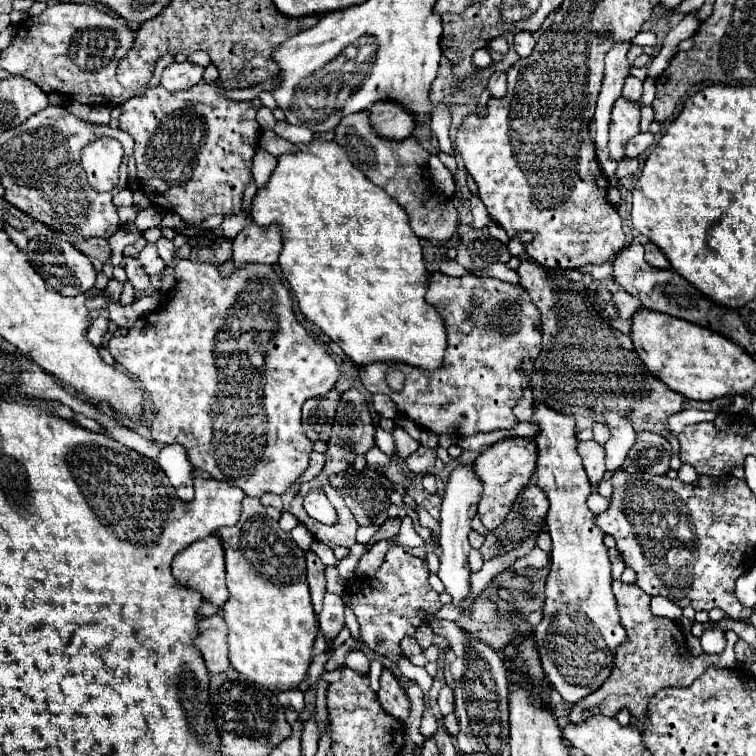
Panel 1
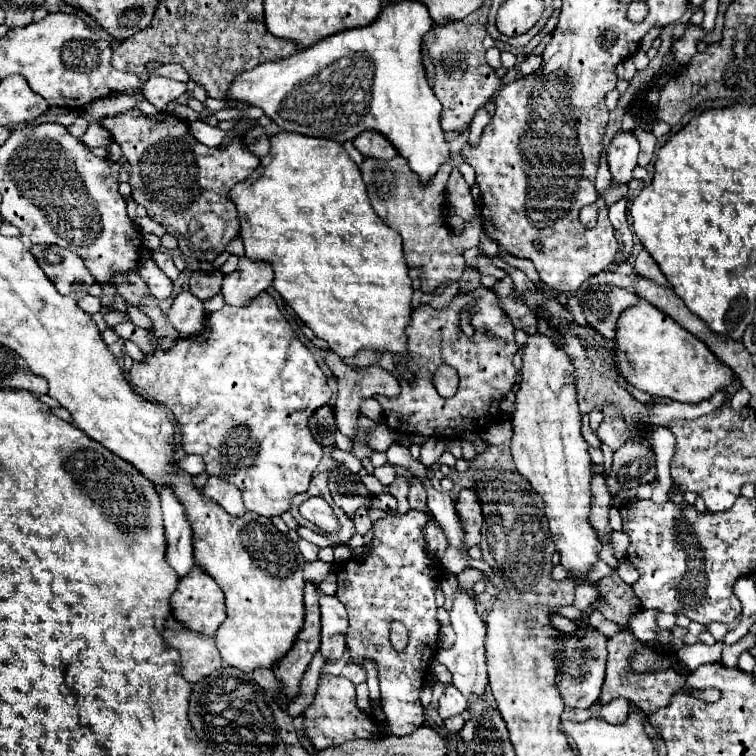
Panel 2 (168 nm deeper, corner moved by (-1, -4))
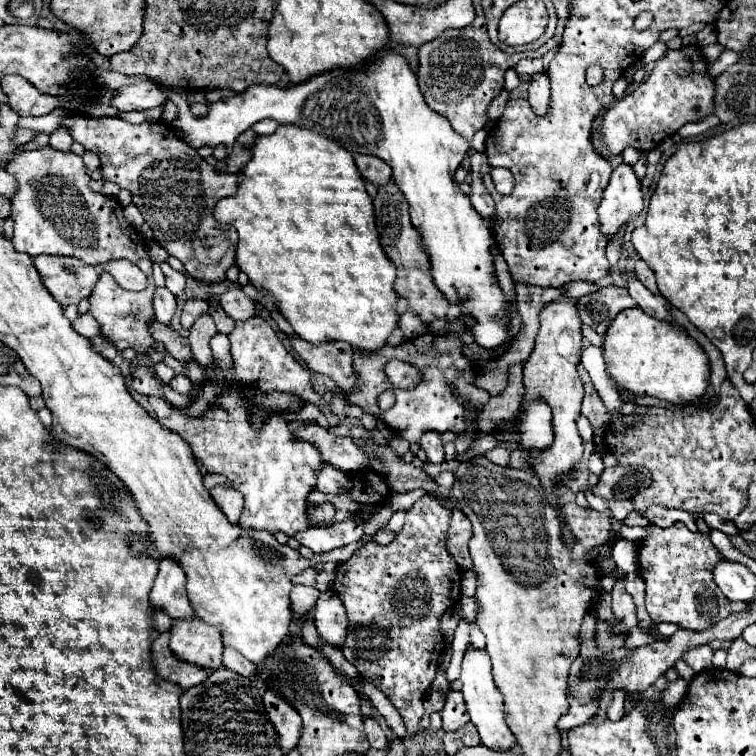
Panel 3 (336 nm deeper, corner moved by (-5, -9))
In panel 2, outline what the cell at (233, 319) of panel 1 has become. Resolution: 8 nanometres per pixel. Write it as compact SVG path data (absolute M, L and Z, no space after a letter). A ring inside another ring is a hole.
M261 292L261 296L257 296L249 306L241 306L241 308L235 308L235 306L223 306L219 312L213 312L213 314L207 314L207 324L205 324L205 330L199 334L199 336L191 336L191 338L181 338L175 342L175 346L169 350L169 352L163 352L163 350L157 350L153 356L147 356L147 362L139 364L135 362L135 366L131 368L129 372L131 376L131 384L143 392L147 392L155 402L159 404L165 404L171 408L171 412L175 414L175 420L179 422L179 430L181 430L181 446L187 454L199 454L205 464L207 464L207 472L209 474L215 474L215 476L221 476L223 480L235 484L241 492L243 492L243 502L245 502L245 508L247 512L255 512L259 516L265 516L265 518L273 518L273 516L281 516L283 512L289 512L291 508L291 500L295 494L301 494L301 492L307 492L309 488L309 480L311 476L315 474L319 462L321 462L321 456L323 456L323 446L317 444L309 432L309 416L325 406L329 400L331 400L331 390L329 390L329 384L327 384L327 376L321 372L319 364L315 362L313 354L303 346L303 342L295 336L295 330L291 328L291 324L281 316L275 300L267 294L267 292Z

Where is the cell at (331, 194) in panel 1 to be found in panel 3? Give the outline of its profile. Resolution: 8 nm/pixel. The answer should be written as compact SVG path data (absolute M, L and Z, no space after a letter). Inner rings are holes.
M281 125L273 135L257 137L253 159L241 173L239 191L215 205L215 219L235 225L239 233L239 269L247 273L255 287L263 287L275 297L279 311L301 339L313 345L345 341L363 353L381 351L387 337L399 327L395 291L397 267L379 243L373 203L363 189L365 183L353 155L309 129Z

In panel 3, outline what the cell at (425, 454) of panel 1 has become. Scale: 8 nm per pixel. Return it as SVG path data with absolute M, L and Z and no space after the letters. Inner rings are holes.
M425 433L425 437L419 441L419 445L425 449L429 463L443 463L445 461L443 443L439 439L439 433Z

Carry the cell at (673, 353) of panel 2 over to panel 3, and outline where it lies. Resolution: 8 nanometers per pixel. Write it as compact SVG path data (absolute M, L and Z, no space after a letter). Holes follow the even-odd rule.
M639 307L615 317L603 341L603 355L617 385L641 397L655 397L675 405L697 403L711 383L711 363L703 347L683 327L649 317Z

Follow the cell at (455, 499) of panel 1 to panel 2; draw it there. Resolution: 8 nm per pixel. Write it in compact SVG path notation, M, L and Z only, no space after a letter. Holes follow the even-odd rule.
M459 588L455 592L455 602L453 602L453 610L451 610L451 626L453 626L453 630L457 634L457 640L449 650L439 650L435 654L435 658L443 666L447 666L447 670L453 674L453 686L467 700L471 700L473 696L481 698L487 692L487 684L489 684L487 668L485 668L485 648L483 648L487 628L485 628L485 622L475 612L475 600L471 600Z

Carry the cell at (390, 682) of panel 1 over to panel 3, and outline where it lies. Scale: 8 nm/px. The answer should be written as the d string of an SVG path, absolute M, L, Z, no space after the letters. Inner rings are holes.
M423 495L407 511L403 529L395 533L395 539L389 545L369 541L365 547L355 551L345 563L337 567L337 577L333 583L333 591L341 597L349 617L349 635L341 651L347 661L355 665L359 675L371 681L377 689L381 689L395 705L395 709L403 717L409 737L415 737L419 733L419 721L425 713L423 697L435 679L435 671L445 649L445 641L439 631L439 619L461 595L461 589L451 589L459 585L461 569L447 551L449 523L451 509L445 507L437 497Z

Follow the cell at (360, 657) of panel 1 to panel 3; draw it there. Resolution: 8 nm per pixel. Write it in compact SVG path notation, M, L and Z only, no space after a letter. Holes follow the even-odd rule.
M365 717L363 725L365 725L365 733L367 733L367 739L369 739L371 747L373 749L385 749L387 747L387 735L381 729L379 721L375 717Z

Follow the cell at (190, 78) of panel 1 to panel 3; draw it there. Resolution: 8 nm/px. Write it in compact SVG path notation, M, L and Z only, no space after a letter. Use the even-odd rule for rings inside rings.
M137 83L121 87L113 97L113 105L121 105L121 111L143 111L159 107L167 101L167 95L159 83Z

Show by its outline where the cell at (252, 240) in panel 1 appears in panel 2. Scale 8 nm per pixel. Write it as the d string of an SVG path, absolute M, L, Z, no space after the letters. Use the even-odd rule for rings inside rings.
M239 258L239 268L223 276L223 298L225 304L243 306L259 296L273 282L273 270L265 262L251 262L249 258Z

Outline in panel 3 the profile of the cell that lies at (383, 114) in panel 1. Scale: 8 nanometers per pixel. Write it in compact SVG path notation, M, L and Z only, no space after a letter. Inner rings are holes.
M355 155L355 163L357 163L361 177L369 179L377 187L387 183L393 175L391 167L385 161L381 161L379 157L373 157L373 155Z

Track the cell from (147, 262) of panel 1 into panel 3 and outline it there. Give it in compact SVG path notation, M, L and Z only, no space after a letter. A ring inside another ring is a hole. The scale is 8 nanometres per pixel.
M157 287L157 289L155 289L155 295L153 295L155 317L157 317L161 323L169 323L171 317L173 317L173 313L175 313L175 307L177 307L175 295L173 295L167 287Z

